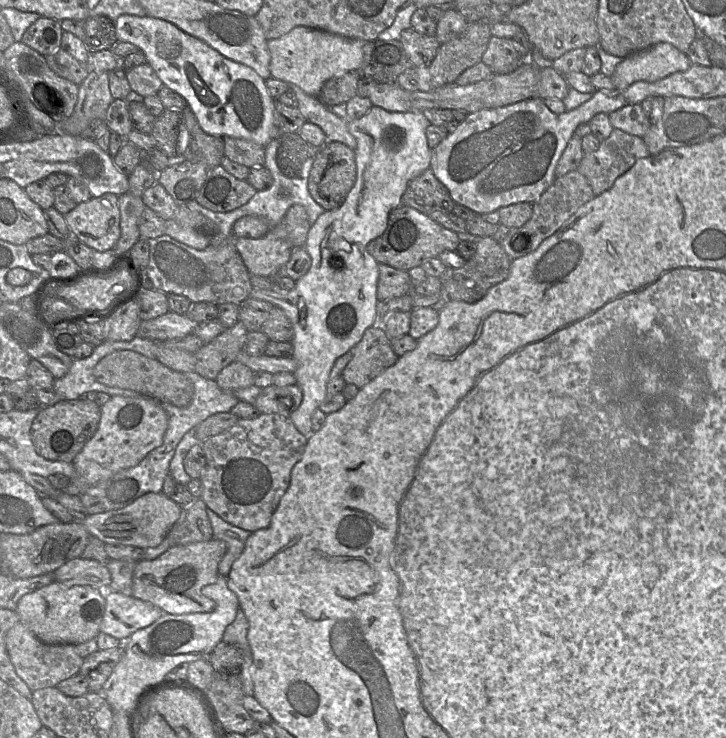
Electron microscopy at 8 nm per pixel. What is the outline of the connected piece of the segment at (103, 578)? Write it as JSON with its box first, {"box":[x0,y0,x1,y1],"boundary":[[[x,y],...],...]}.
{"box":[53,559,111,589],"boundary":[[[72,559],[53,574],[54,581],[64,586],[80,585],[99,589],[111,583],[111,574],[106,565],[89,559]]]}

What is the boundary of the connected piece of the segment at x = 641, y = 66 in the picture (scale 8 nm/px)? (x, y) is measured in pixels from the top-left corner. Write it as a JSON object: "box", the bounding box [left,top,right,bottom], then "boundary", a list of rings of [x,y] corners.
{"box":[611,42,691,90],"boundary":[[[663,42],[625,57],[616,66],[611,78],[615,89],[623,90],[637,81],[655,82],[675,72],[686,71],[691,65],[686,53],[681,52],[670,43]]]}

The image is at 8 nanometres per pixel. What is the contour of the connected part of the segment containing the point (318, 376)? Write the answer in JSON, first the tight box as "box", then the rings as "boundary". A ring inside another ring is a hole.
{"box":[249,105,431,438],"boundary":[[[372,105],[361,118],[347,121],[348,130],[357,141],[354,150],[356,181],[340,207],[323,212],[311,225],[304,245],[311,258],[309,270],[295,282],[291,290],[280,289],[275,283],[272,289],[253,287],[249,296],[281,308],[293,325],[294,336],[290,342],[294,347],[292,357],[297,362],[293,375],[302,391],[302,402],[289,418],[297,430],[307,438],[312,434],[312,414],[327,396],[326,387],[334,362],[359,343],[366,329],[372,327],[377,320],[379,263],[368,253],[367,245],[387,228],[389,213],[401,205],[401,197],[409,181],[430,168],[431,149],[425,133],[430,122],[422,111],[389,112]],[[333,257],[342,260],[341,267],[333,267],[330,264]]]}

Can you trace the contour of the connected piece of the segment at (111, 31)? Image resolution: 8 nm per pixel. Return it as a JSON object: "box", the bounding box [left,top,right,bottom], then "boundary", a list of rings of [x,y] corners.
{"box":[84,16,117,53],"boundary":[[[90,16],[85,21],[84,44],[90,53],[112,50],[117,42],[115,21],[105,16]]]}

